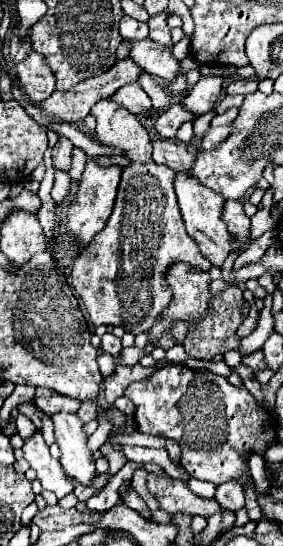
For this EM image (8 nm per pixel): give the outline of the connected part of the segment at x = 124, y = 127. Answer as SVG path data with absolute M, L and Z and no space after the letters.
M106 98L92 108L96 117L96 137L102 145L120 147L132 161L122 173L114 211L106 227L80 253L72 267L72 285L84 307L98 325L122 327L126 333L138 335L154 323L156 315L170 303L170 287L166 285L166 269L174 261L184 261L196 269L208 271L212 265L198 253L198 245L186 233L174 193L174 171L152 161L152 143L148 131L136 115L126 107Z

